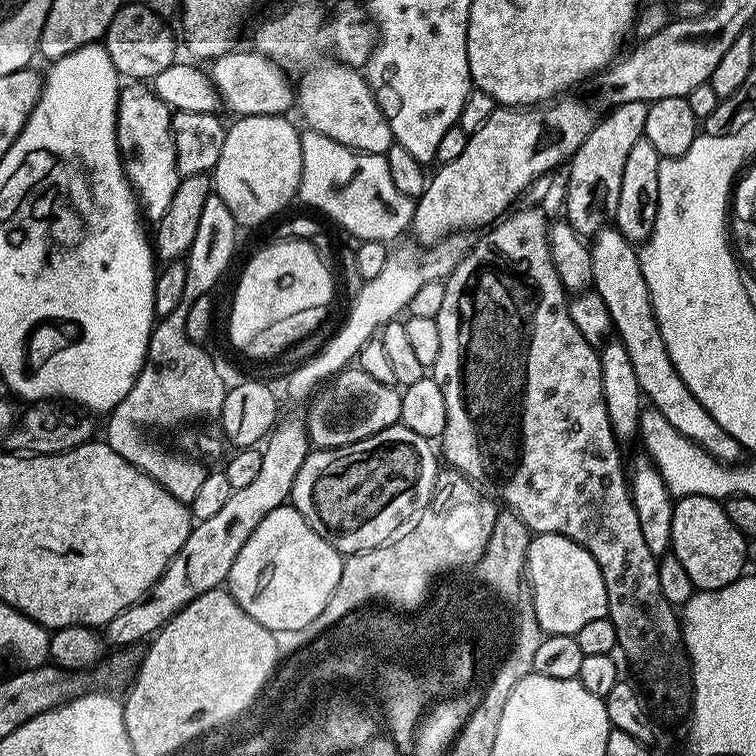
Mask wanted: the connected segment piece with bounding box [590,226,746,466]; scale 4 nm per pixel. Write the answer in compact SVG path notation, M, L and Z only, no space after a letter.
M604 226L591 237L592 283L591 287L606 302L606 310L612 319L612 326L618 340L624 344L630 363L634 368L643 399L678 430L690 442L694 442L703 452L714 457L719 464L739 466L745 463L746 449L738 438L734 438L694 398L694 394L682 382L682 378L670 362L666 344L658 330L656 315L650 302L646 278L642 278L640 258L637 249L615 226Z

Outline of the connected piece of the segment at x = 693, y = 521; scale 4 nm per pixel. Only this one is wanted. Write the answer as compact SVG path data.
M711 495L684 496L677 499L672 505L672 525L670 526L672 547L670 552L671 555L678 558L678 562L682 562L686 574L690 574L690 582L694 582L697 590L718 590L730 585L746 572L744 559L748 556L749 541L740 533L738 526L734 526L734 522L730 522L730 518L726 518L723 503L719 499L717 501L712 499Z

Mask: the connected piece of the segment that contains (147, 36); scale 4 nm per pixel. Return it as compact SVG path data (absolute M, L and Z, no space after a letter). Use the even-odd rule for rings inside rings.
M147 2L140 4L121 3L119 10L114 14L114 18L110 22L110 26L104 32L103 45L105 50L110 54L110 62L114 62L114 66L120 71L121 77L127 78L132 82L150 82L158 74L162 74L162 70L166 70L166 66L177 63L176 56L176 40L178 44L178 36L168 29L168 24L163 15L153 10Z

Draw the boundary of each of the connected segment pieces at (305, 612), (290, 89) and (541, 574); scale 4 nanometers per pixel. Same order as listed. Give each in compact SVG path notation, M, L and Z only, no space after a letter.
M286 503L270 510L258 522L258 530L250 534L246 546L238 550L238 558L230 566L226 591L254 622L262 622L272 632L302 630L330 602L330 594L334 594L334 586L342 578L344 561L342 553L314 531L297 508Z
M233 50L211 61L210 77L218 90L225 109L241 116L283 116L293 111L298 100L298 92L288 81L289 73L280 65L266 58L261 52Z
M553 532L533 535L526 554L526 583L532 593L530 605L541 633L549 636L575 636L586 622L603 620L608 615L606 582L598 562L578 542Z

